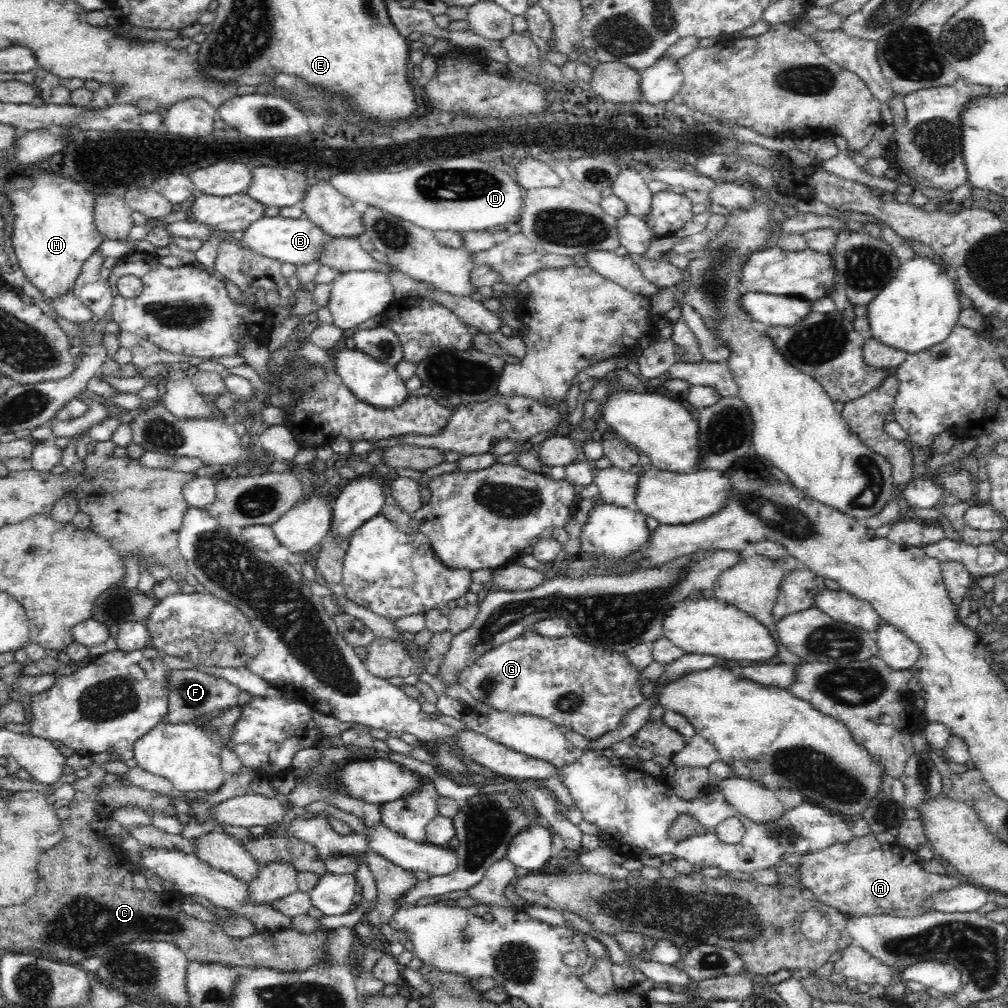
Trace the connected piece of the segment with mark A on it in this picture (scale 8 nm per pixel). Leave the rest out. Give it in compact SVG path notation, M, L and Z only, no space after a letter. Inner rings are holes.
M872 832L867 835L861 837L854 837L851 841L846 841L840 844L835 844L834 846L830 846L830 848L826 848L820 852L810 852L810 854L806 854L802 856L801 862L798 866L796 866L797 870L800 873L800 877L796 877L796 881L800 882L805 886L805 888L809 888L814 893L815 899L824 906L824 909L828 908L838 908L840 912L842 912L846 916L852 915L877 915L878 913L888 913L894 916L916 916L917 914L928 913L932 910L925 910L925 906L923 906L923 902L930 896L940 891L947 891L953 889L955 886L960 884L960 881L956 877L952 877L951 875L940 875L935 873L926 872L922 867L922 860L918 857L915 851L908 850L904 848L901 841L895 841L894 843L880 843L876 839L876 835Z

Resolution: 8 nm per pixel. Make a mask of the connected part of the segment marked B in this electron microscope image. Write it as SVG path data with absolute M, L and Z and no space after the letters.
M280 215L274 217L262 216L260 220L252 222L244 230L240 241L258 254L281 263L310 264L310 262L318 262L318 258L322 255L322 250L324 250L322 246L326 243L326 233L308 218L288 219Z

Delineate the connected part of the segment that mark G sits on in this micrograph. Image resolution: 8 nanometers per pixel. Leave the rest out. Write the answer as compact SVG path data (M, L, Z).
M530 628L518 638L485 652L473 663L462 668L457 674L457 682L476 700L486 701L495 709L522 711L546 717L554 724L566 726L567 730L578 732L592 741L615 731L626 714L644 700L640 691L640 676L642 670L636 669L630 663L626 653L595 647L574 636L546 638Z

